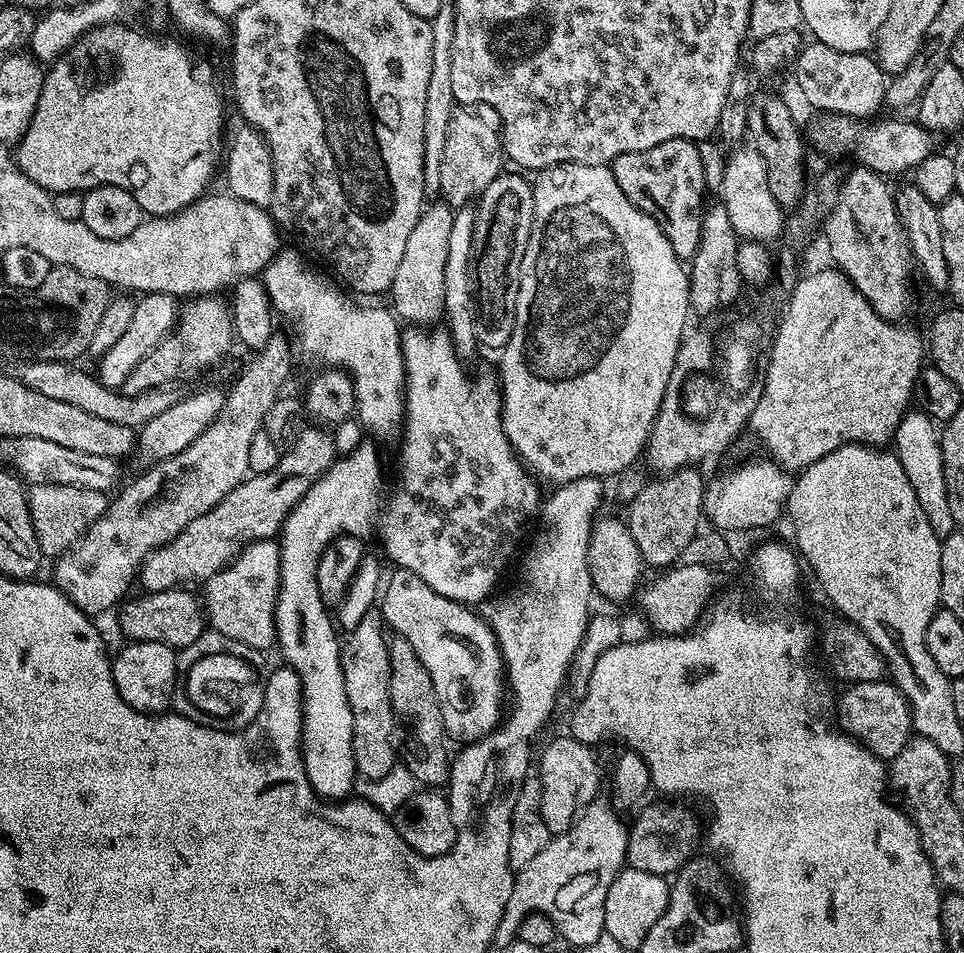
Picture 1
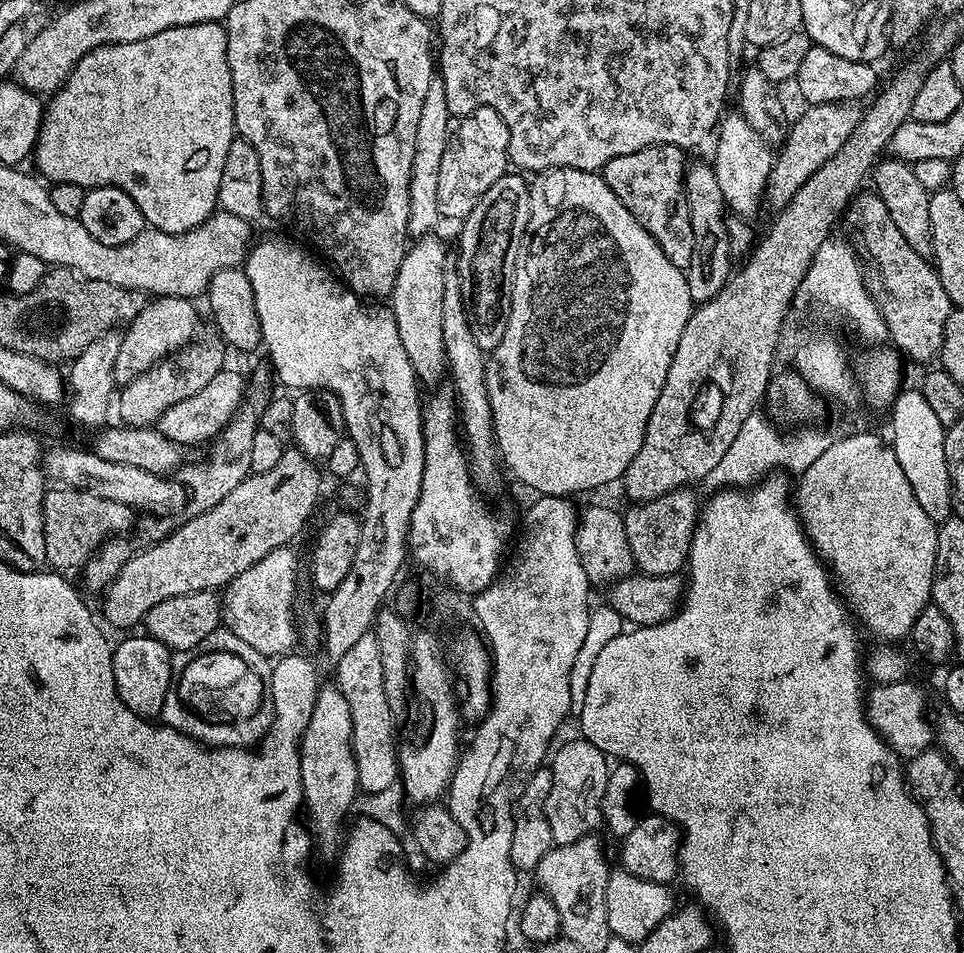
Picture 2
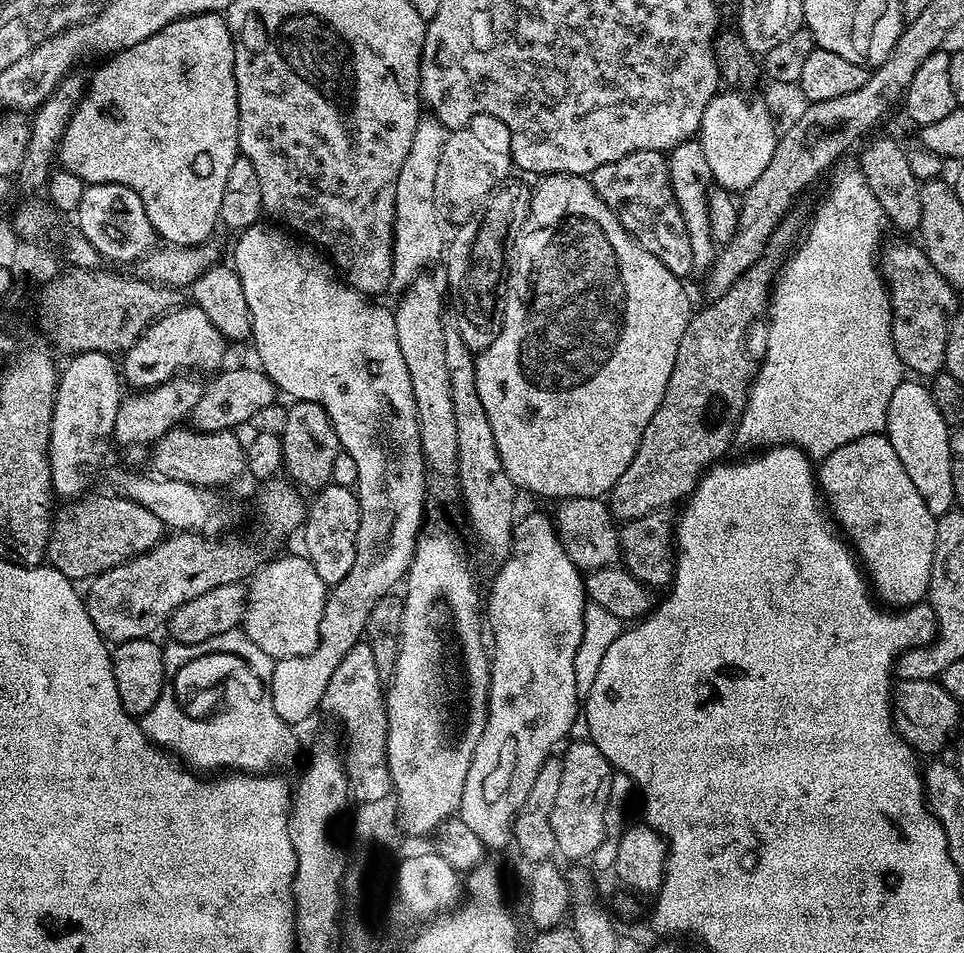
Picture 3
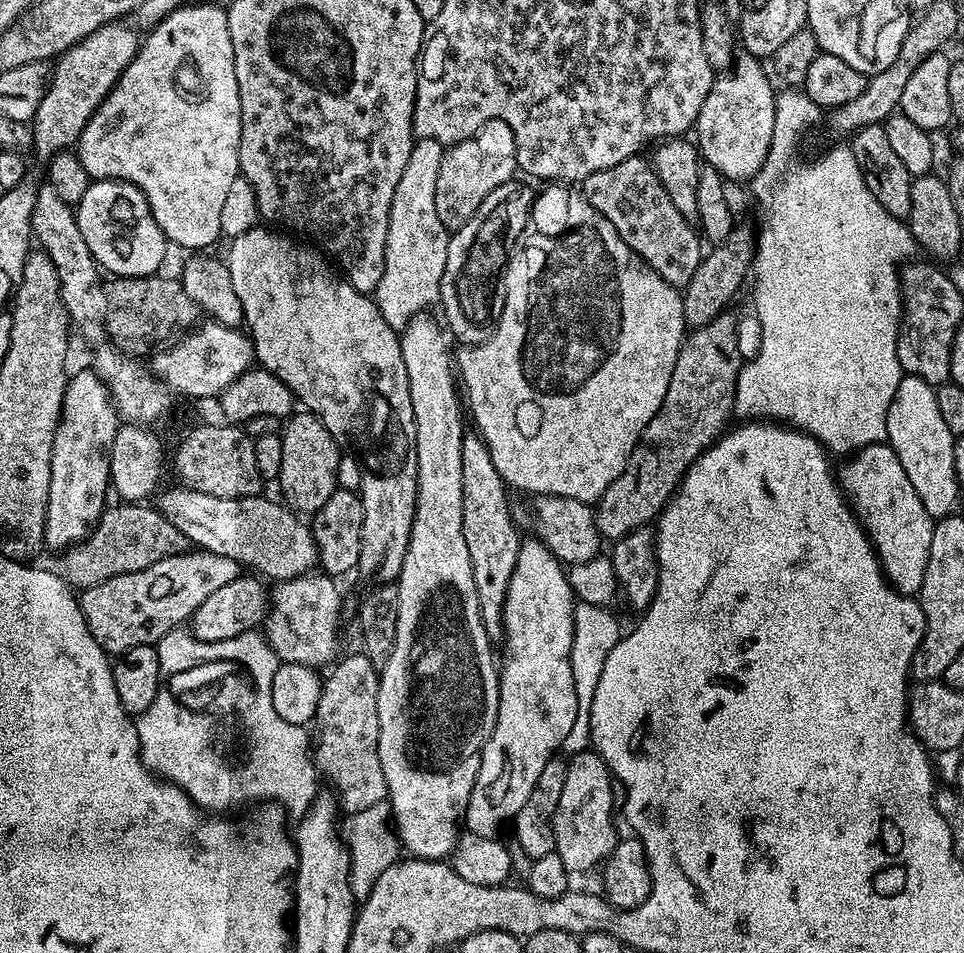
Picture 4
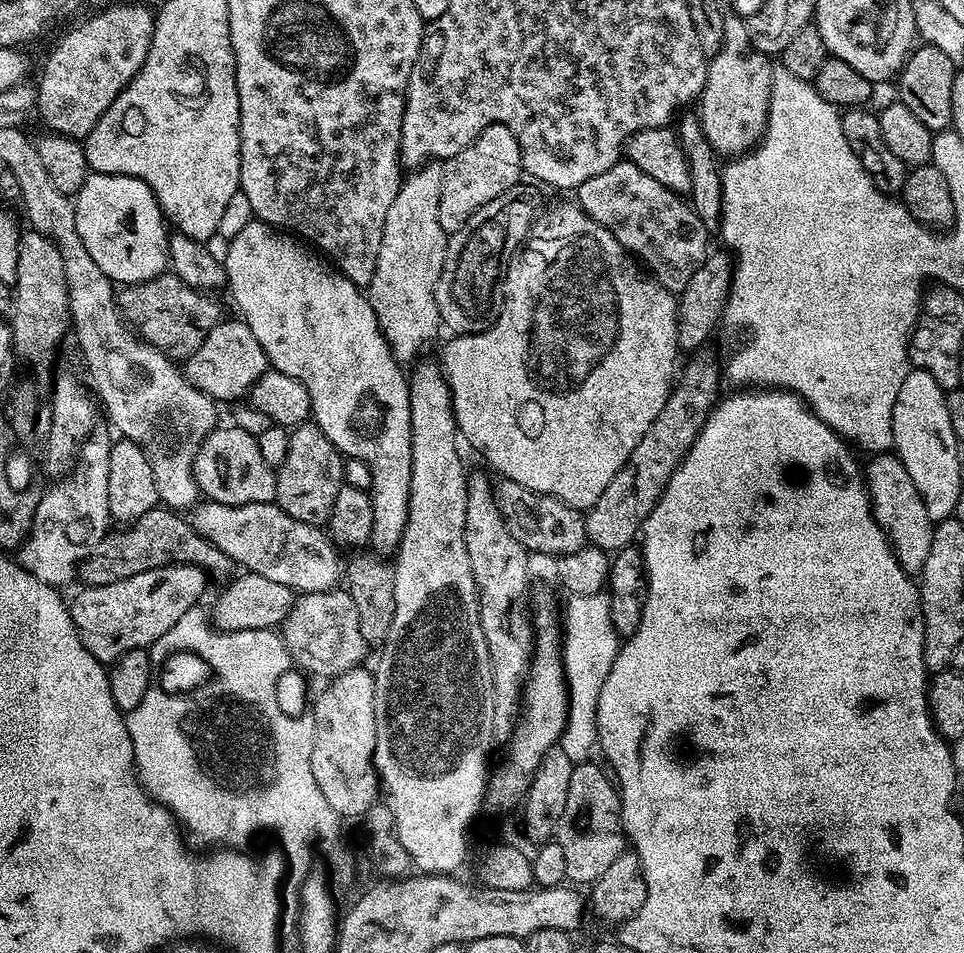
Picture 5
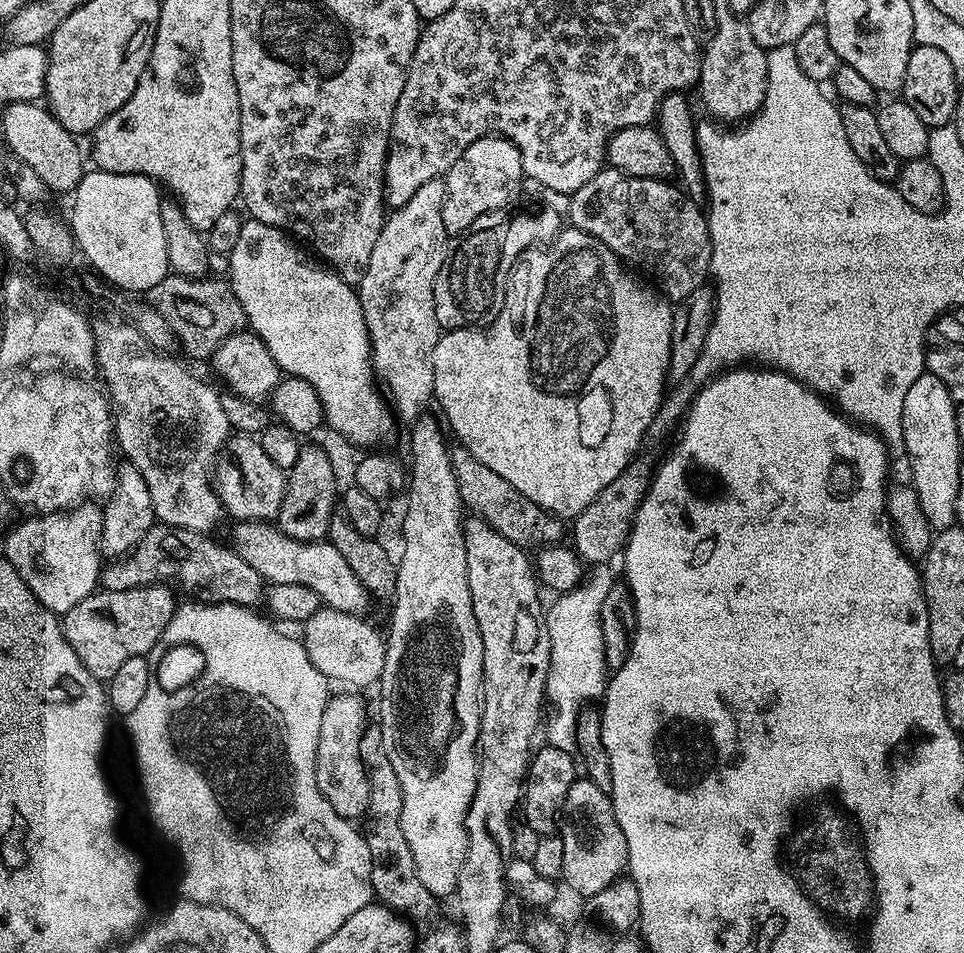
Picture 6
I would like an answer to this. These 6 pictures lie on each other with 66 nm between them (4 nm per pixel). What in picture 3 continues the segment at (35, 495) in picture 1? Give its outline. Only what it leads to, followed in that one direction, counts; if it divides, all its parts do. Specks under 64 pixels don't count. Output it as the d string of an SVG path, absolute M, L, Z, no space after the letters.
M119 494L83 500L67 503L70 505L61 512L59 509L52 522L52 532L48 535L47 563L57 568L68 580L91 581L114 566L141 556L165 539L164 524L158 522L158 518L154 518L146 506L138 506L138 502Z

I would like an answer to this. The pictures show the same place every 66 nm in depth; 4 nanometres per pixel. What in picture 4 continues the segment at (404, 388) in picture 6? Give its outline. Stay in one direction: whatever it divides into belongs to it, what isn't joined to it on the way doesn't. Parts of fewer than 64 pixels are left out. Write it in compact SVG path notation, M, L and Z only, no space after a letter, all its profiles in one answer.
M426 138L425 140L417 139L413 143L410 150L410 158L406 158L406 170L402 170L402 178L398 178L398 190L394 190L394 202L390 202L390 222L386 230L386 258L384 259L384 269L382 270L382 278L378 282L374 293L374 299L378 310L382 314L382 318L386 318L386 322L397 330L402 330L408 325L415 316L427 313L431 304L435 305L440 298L440 283L442 282L442 270L446 270L446 250L448 249L449 229L442 226L442 222L438 222L438 210L434 210L434 190L438 186L438 170L442 170L442 158L446 151L445 145L440 144L434 138Z

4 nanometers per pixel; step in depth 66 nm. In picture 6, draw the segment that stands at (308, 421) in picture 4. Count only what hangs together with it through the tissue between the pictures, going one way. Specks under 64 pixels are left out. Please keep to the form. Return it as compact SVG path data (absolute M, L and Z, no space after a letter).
M308 446L301 447L300 453L298 454L298 460L294 462L294 466L290 469L287 469L286 472L286 490L284 491L284 497L282 498L282 506L280 507L280 514L278 517L278 527L285 532L287 536L290 538L294 538L295 540L324 540L328 535L328 527L330 526L330 522L332 521L332 517L334 515L334 507L338 504L338 492L336 496L336 468L332 465L332 460L327 456L326 453L323 452L320 448L308 448Z

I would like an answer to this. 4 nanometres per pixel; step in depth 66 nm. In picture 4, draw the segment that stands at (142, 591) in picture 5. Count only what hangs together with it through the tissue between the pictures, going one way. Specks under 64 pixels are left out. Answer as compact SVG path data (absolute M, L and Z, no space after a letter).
M203 550L179 552L146 570L118 574L98 586L90 586L79 593L80 609L86 626L105 652L119 654L134 646L157 645L168 632L191 621L194 610L222 586L242 575L242 566L222 554Z

